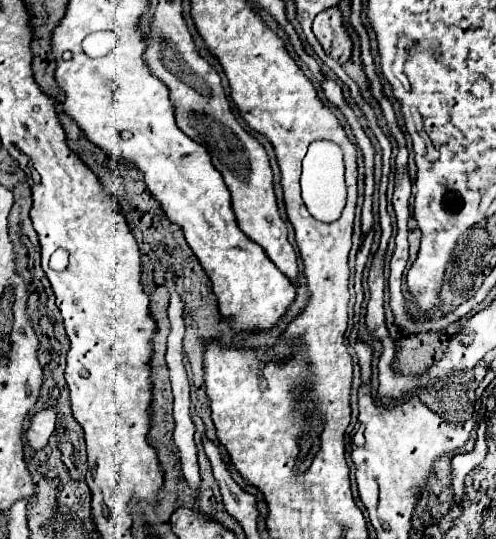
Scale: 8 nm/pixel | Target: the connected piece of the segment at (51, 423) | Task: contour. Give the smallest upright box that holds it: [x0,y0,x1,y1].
[26,408,56,450]

